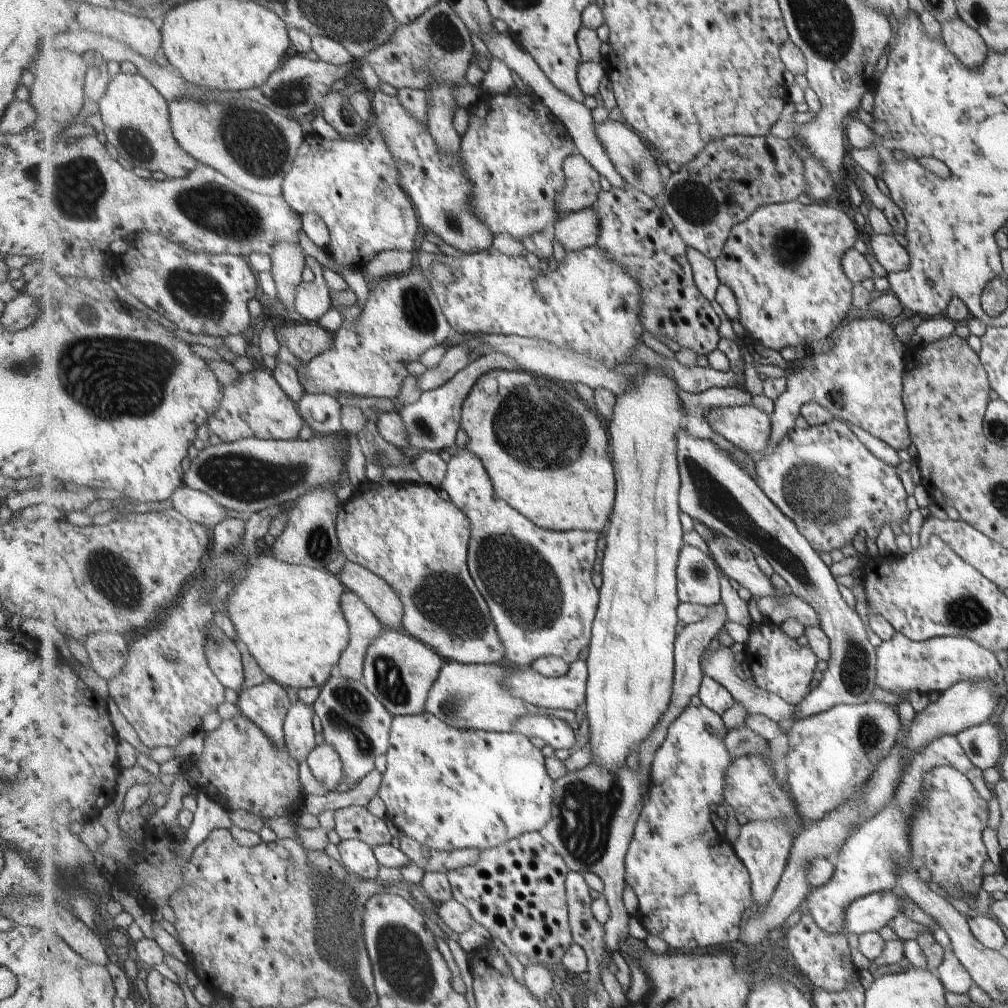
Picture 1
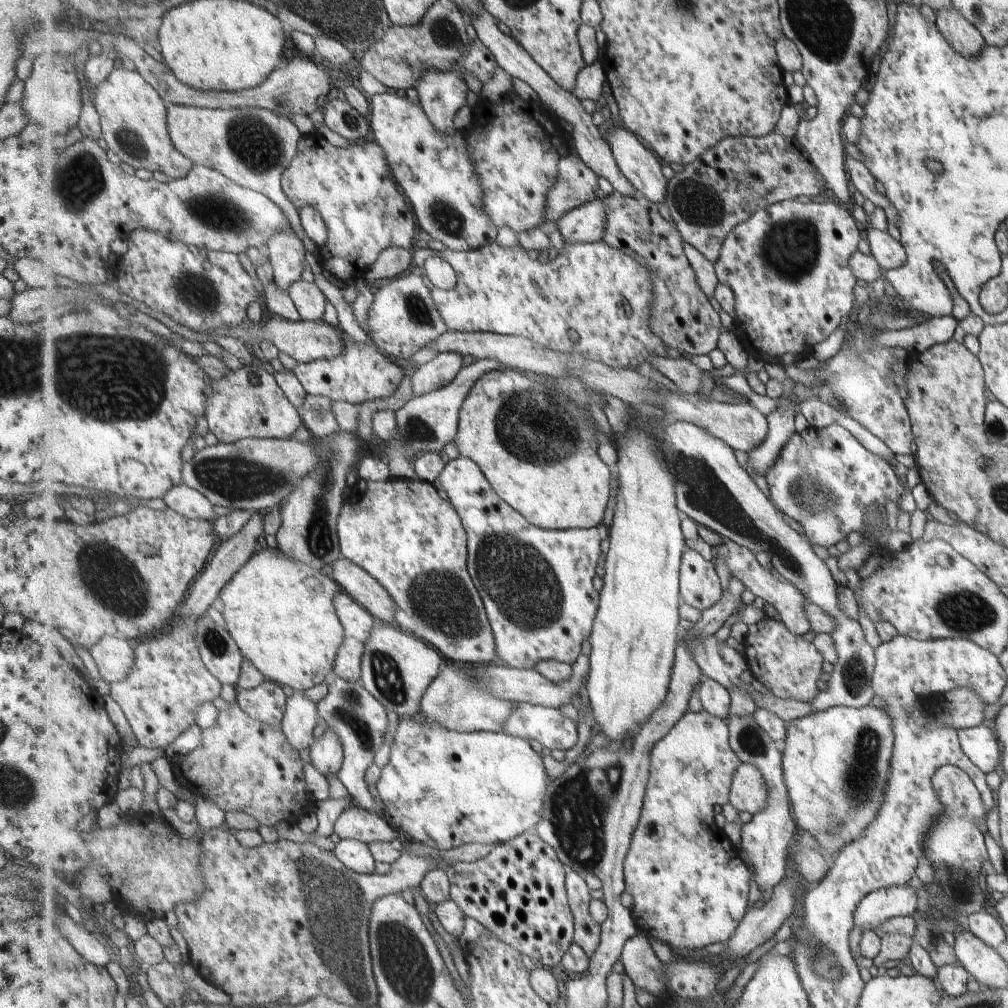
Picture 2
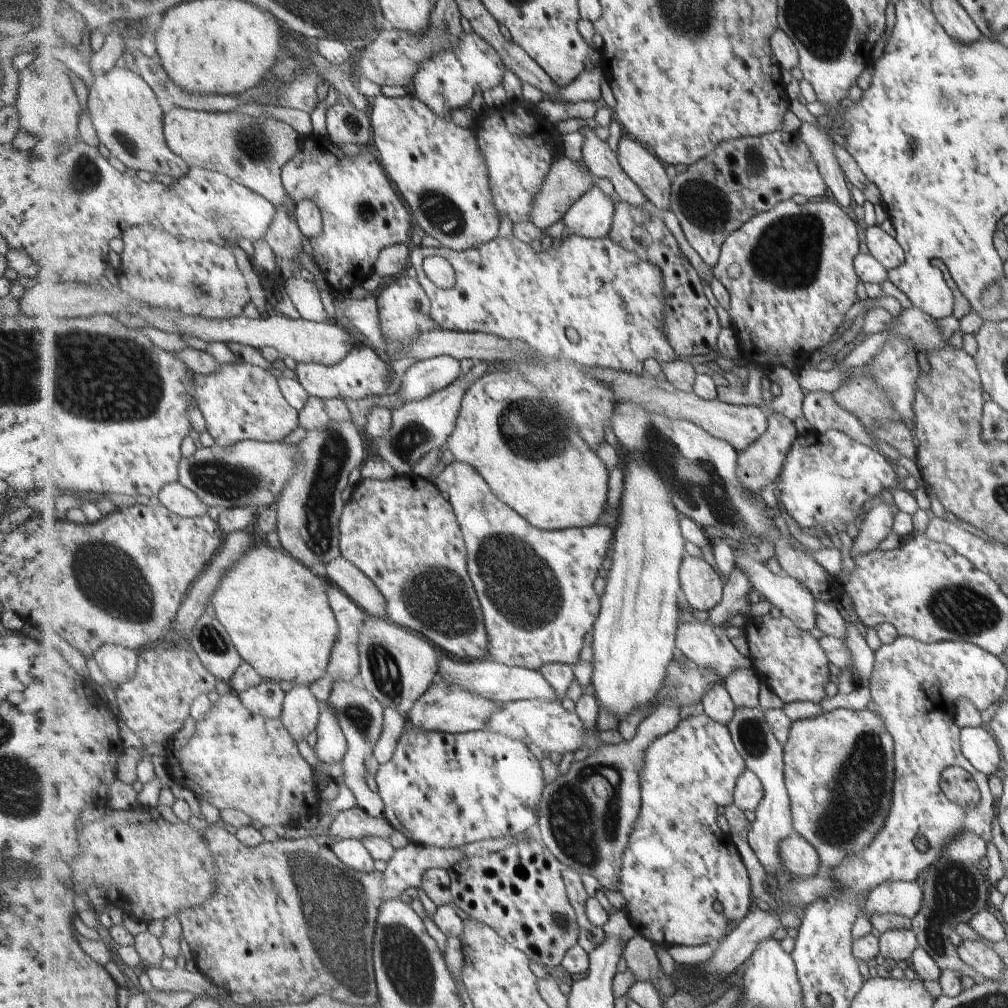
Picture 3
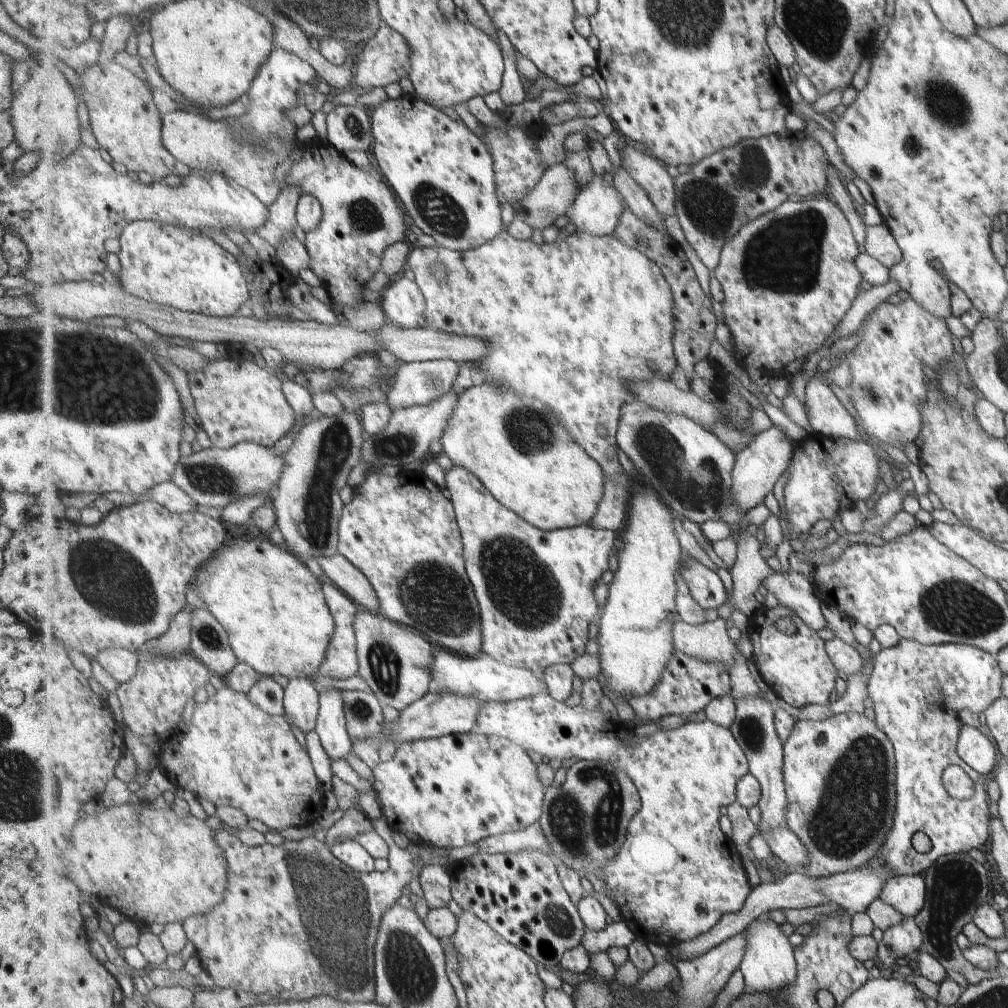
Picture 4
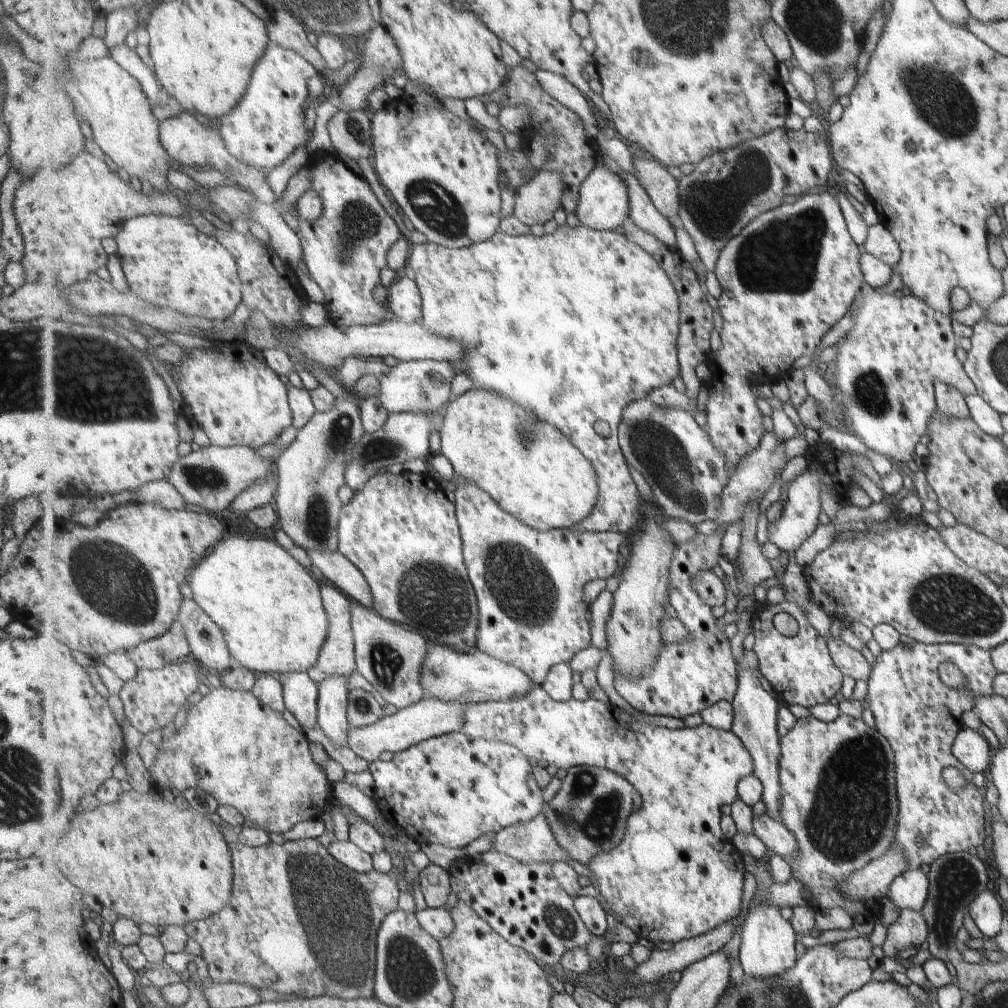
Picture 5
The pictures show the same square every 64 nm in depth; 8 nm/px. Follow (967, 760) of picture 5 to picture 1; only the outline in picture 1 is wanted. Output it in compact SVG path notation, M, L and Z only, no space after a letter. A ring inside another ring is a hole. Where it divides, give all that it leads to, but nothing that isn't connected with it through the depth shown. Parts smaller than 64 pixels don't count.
M989 721L964 729L954 736L976 768L985 771L997 764L1001 756L1001 738Z

